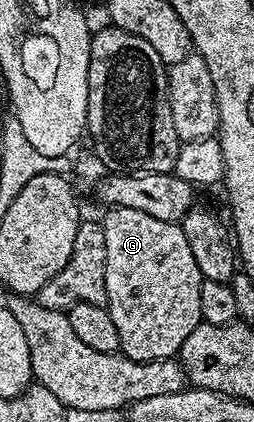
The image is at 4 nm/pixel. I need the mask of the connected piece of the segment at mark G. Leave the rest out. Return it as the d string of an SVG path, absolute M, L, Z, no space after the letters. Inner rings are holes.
M111 207L108 215L101 219L101 226L105 233L105 293L107 294L106 309L113 317L113 325L117 325L117 337L119 338L119 351L128 355L138 363L148 363L158 359L170 359L178 356L181 345L189 333L198 323L203 322L201 313L201 285L204 278L201 269L197 269L197 260L193 252L189 250L189 241L185 241L185 233L179 223L169 221L157 221L157 217L149 217L149 213L141 213L141 209L129 209L128 207Z

